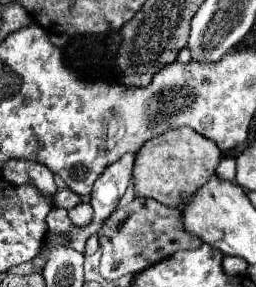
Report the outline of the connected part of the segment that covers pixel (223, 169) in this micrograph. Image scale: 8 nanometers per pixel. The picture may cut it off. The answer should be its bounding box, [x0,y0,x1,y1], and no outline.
[216,157,236,181]

